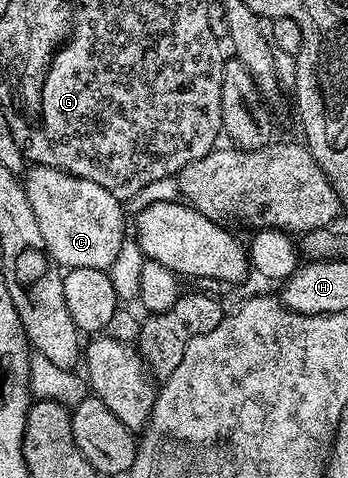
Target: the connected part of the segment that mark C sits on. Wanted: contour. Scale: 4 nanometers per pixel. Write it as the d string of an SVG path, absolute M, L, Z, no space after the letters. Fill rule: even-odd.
M30 166L21 182L37 218L43 246L54 264L63 265L62 268L68 270L110 270L118 250L127 239L124 206L120 200L93 181L51 166Z

